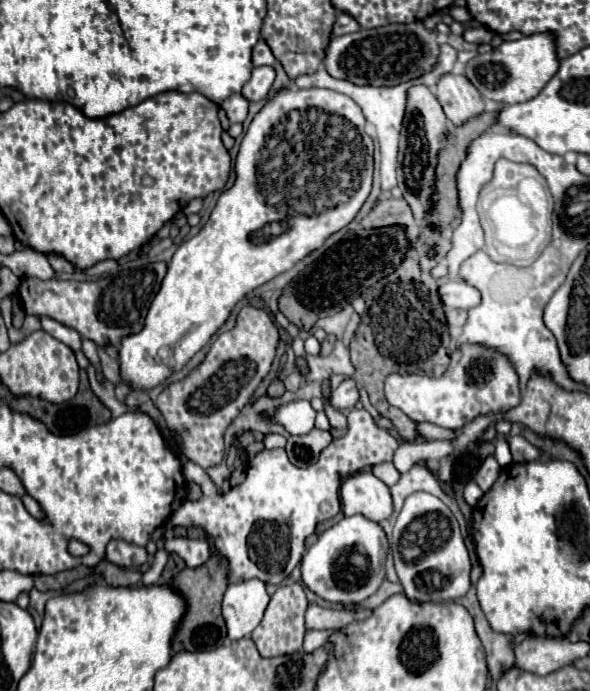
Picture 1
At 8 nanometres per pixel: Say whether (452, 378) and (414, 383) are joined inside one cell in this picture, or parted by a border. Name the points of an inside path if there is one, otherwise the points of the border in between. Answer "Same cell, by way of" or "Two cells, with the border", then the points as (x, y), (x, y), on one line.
Same cell, by way of (432, 389)

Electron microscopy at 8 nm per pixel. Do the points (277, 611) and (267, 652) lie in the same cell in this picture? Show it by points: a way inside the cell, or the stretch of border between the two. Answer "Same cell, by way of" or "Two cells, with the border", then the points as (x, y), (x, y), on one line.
Same cell, by way of (271, 632)

